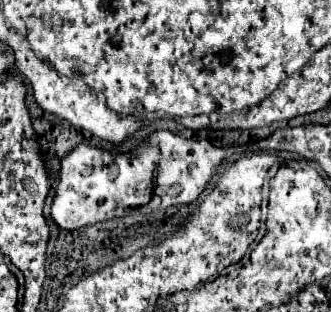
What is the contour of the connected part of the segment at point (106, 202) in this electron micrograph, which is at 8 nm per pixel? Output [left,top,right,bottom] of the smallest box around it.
[51,130,234,230]

